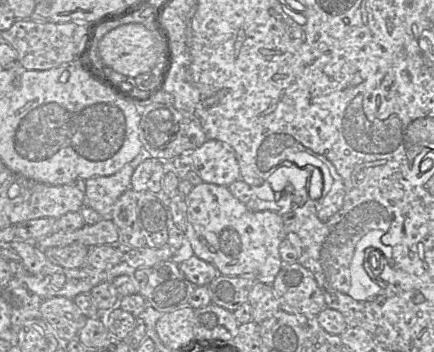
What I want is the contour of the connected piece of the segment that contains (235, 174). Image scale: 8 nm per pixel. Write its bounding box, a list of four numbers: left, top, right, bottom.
[190,140,240,186]

